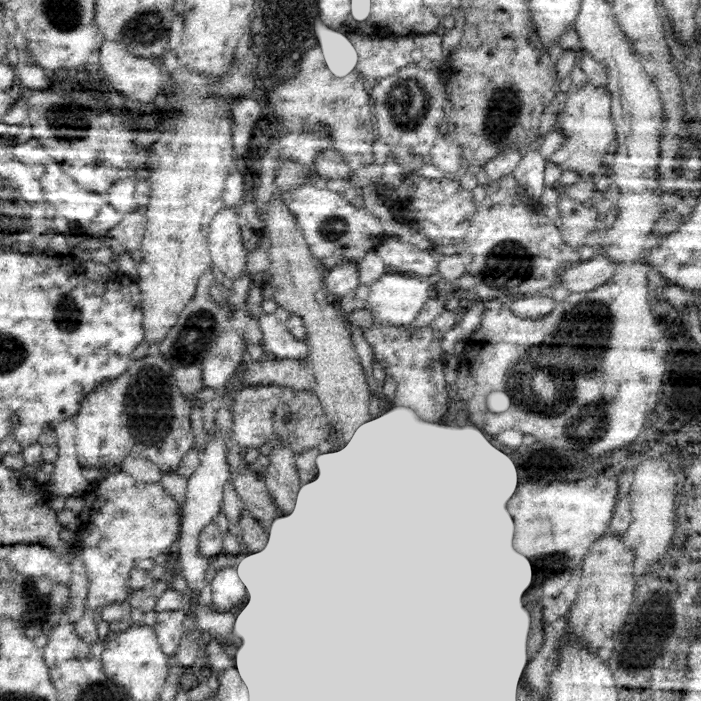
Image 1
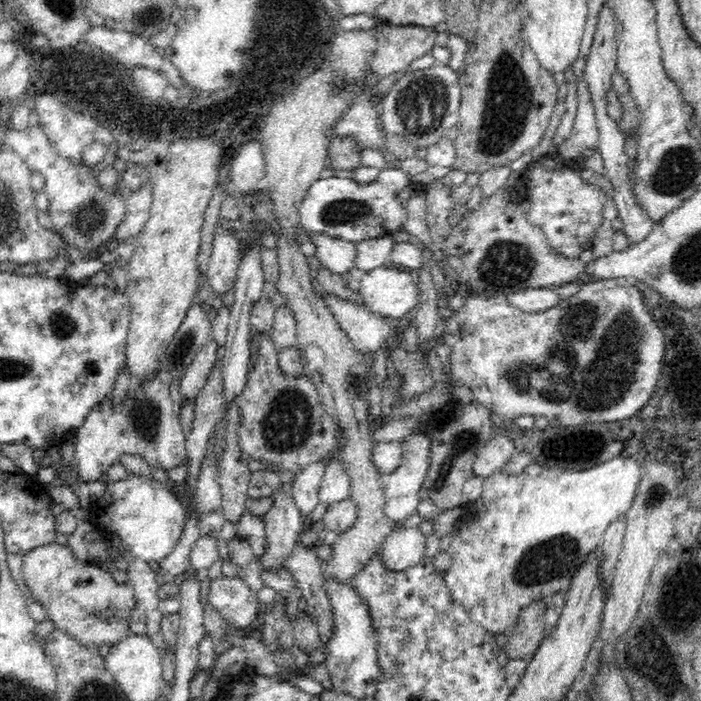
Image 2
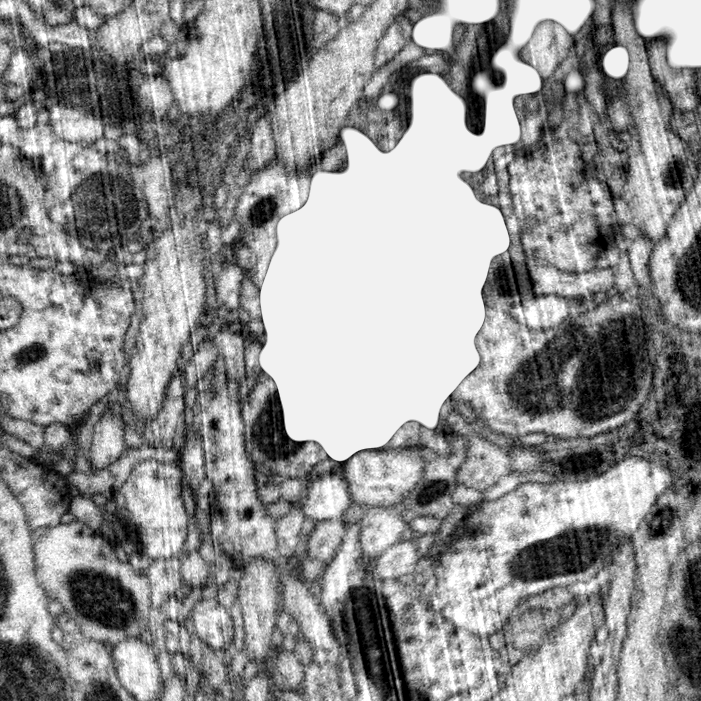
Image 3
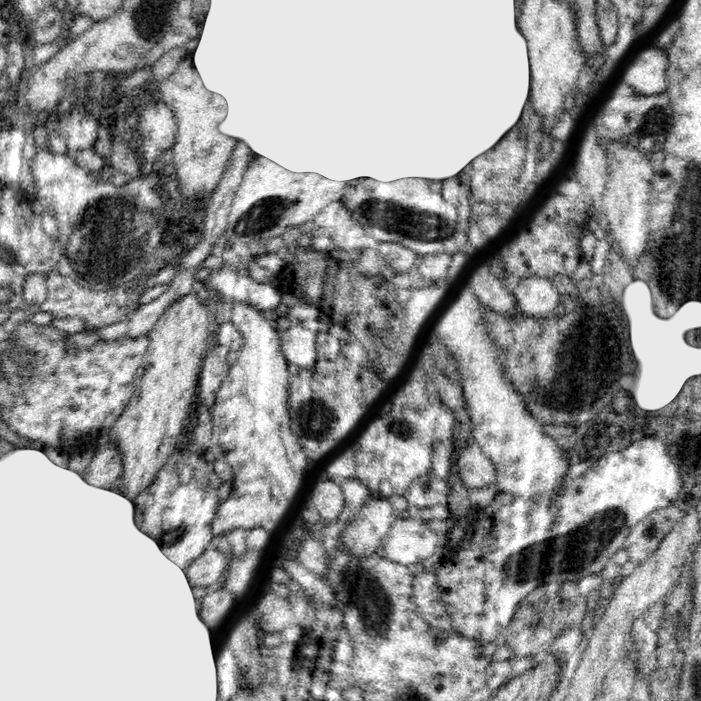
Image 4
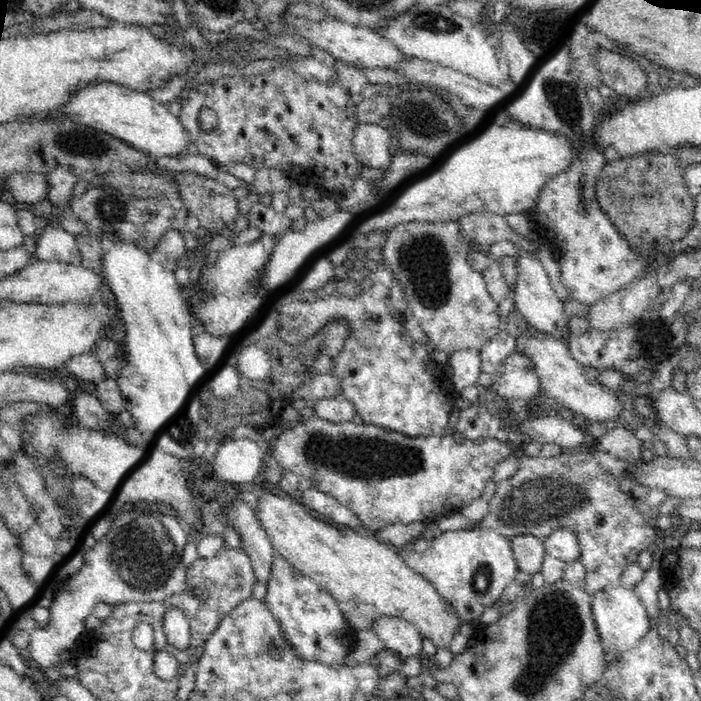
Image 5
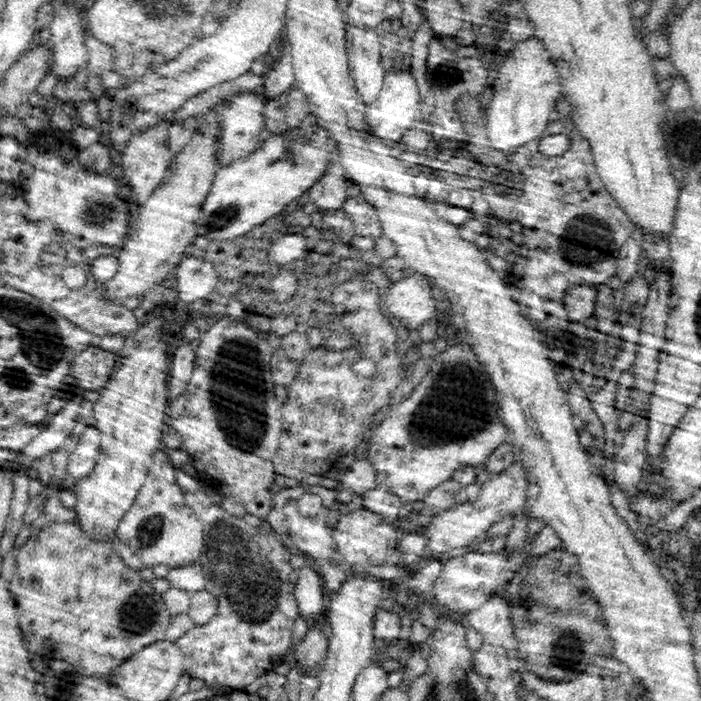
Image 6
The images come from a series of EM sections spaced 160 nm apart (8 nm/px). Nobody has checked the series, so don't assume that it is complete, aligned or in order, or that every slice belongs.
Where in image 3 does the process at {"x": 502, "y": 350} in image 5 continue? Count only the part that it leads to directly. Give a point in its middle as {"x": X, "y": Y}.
{"x": 420, "y": 683}

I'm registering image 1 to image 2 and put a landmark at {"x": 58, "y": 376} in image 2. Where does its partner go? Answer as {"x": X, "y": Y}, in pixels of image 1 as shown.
{"x": 60, "y": 367}

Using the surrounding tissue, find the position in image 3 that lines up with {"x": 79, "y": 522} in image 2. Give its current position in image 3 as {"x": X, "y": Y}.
{"x": 92, "y": 505}

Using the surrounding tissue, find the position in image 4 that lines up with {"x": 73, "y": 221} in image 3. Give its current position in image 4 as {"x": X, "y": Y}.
{"x": 80, "y": 266}

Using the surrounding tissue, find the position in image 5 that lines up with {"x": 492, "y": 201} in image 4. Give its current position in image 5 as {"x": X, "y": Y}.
{"x": 235, "y": 209}

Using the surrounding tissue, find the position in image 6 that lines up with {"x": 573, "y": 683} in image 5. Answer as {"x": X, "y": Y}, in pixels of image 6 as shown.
{"x": 74, "y": 650}

